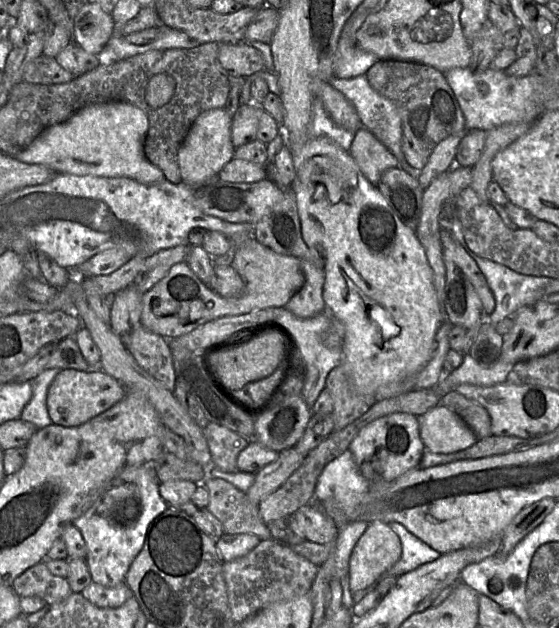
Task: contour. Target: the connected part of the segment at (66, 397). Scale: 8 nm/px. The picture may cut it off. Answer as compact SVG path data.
M63 369L54 378L47 392L47 410L53 424L64 427L82 425L121 401L127 389L104 371L86 372Z

